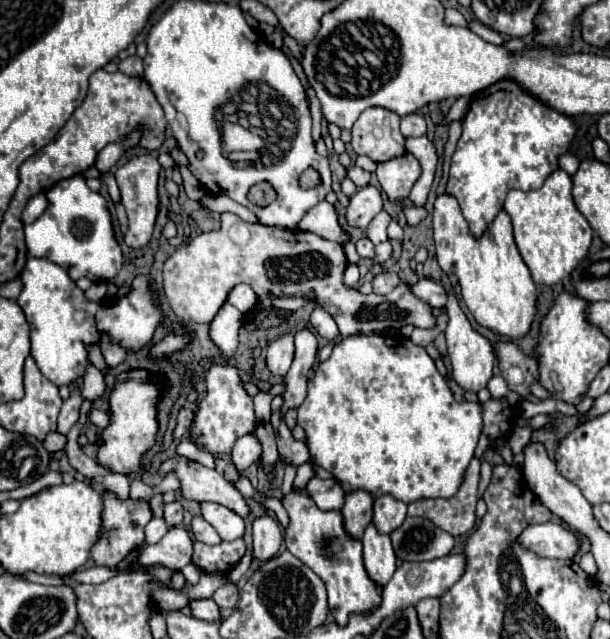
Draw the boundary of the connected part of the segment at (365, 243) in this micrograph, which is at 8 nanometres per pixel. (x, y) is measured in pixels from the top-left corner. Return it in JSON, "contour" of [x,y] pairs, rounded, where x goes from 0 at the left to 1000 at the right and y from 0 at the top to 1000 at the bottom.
{"contour":[[[598,371],[598,374],[585,377],[585,396],[592,405],[611,405],[615,402],[615,383]]]}

